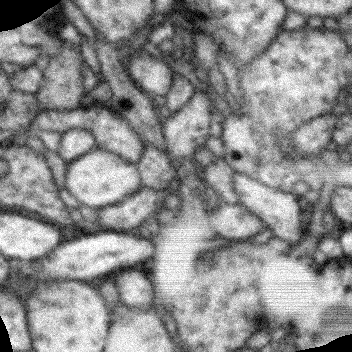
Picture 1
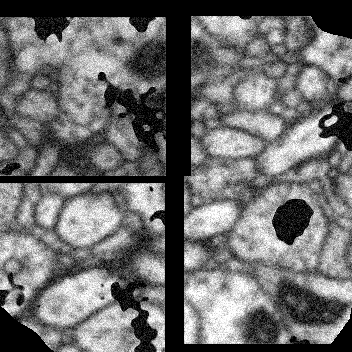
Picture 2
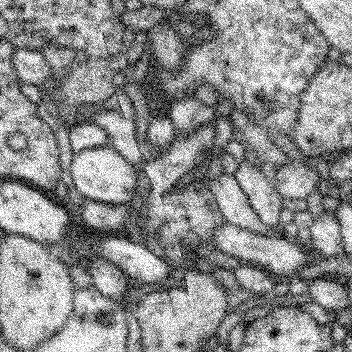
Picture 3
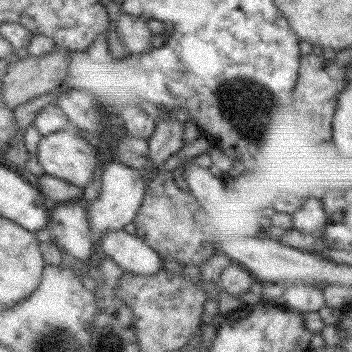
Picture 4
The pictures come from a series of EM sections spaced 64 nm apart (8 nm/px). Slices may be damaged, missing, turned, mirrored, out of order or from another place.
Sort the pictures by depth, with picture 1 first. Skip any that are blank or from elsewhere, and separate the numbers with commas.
1, 3, 2, 4

